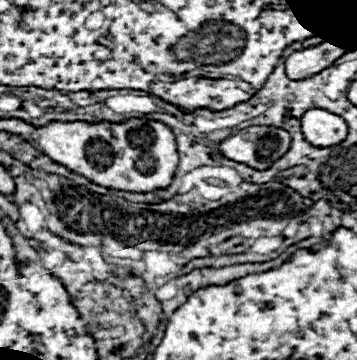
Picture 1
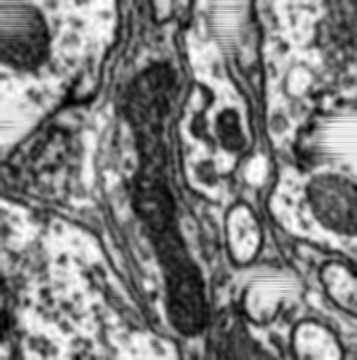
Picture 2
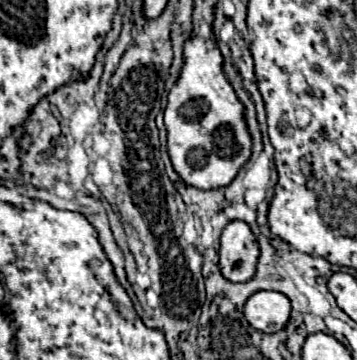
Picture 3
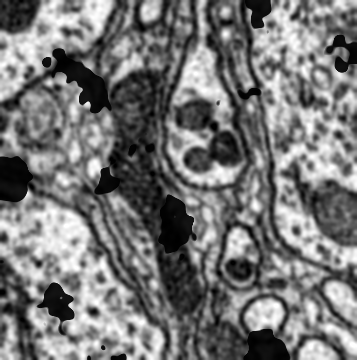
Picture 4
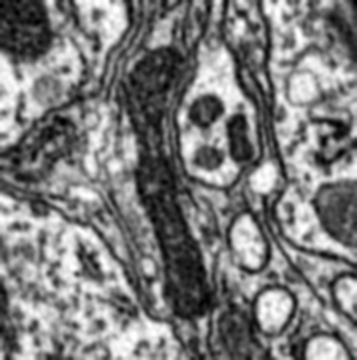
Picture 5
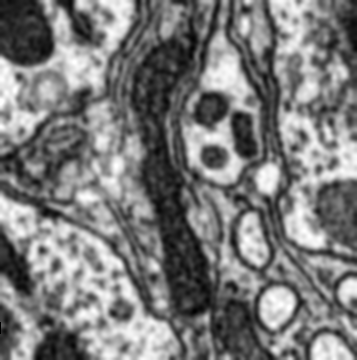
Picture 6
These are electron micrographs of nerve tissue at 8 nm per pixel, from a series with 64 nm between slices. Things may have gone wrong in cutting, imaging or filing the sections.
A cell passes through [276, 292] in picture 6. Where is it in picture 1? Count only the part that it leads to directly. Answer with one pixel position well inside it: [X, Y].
[323, 128]

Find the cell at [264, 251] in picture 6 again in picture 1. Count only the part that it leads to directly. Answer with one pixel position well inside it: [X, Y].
[263, 147]

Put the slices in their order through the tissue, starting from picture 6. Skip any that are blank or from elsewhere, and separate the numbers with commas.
6, 5, 2, 3, 4, 1

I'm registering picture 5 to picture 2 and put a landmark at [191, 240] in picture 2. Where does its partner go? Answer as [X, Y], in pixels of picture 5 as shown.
[189, 226]

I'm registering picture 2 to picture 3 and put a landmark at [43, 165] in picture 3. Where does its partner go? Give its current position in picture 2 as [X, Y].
[50, 173]

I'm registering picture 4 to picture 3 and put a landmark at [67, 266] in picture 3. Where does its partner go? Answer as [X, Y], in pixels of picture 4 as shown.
[70, 264]

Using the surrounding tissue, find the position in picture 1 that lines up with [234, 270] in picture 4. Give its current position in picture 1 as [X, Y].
[264, 150]

